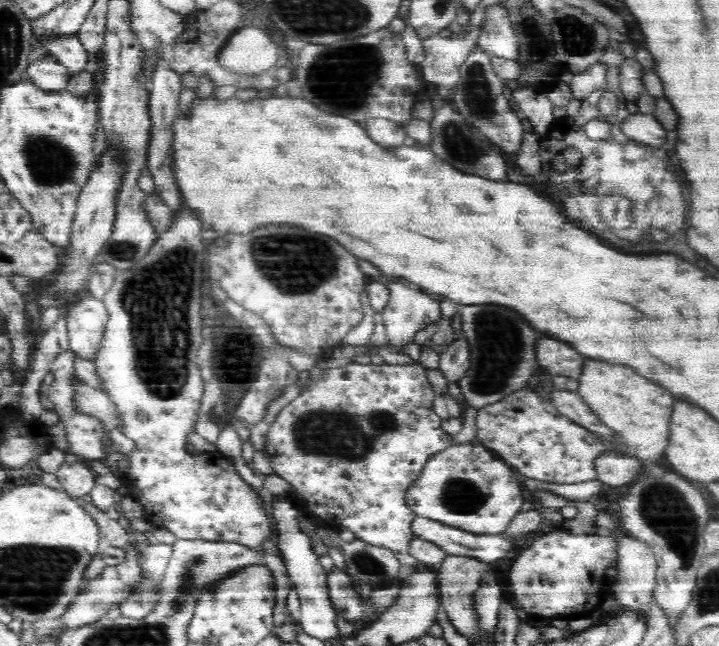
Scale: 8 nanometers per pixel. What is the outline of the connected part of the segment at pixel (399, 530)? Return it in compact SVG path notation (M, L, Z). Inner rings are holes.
M352 361L346 366L326 369L316 382L306 382L304 388L289 404L286 404L274 418L266 434L266 443L263 448L264 454L270 458L270 464L273 472L285 478L297 490L296 498L292 498L293 503L298 510L311 514L313 519L321 518L322 522L330 528L345 527L355 534L355 538L360 538L370 544L388 548L392 551L398 565L404 575L418 572L420 564L410 554L409 546L415 536L410 530L410 522L414 518L414 513L406 507L404 501L404 490L406 486L418 476L424 462L428 460L430 454L444 450L454 443L453 434L446 432L442 428L443 418L433 409L434 390L427 380L425 374L426 368L416 363L412 365L389 365L384 363L380 366L359 364Z

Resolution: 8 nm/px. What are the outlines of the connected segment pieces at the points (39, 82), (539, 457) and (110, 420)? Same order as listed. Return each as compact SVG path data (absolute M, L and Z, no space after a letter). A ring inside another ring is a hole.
M52 56L28 62L24 76L31 78L36 86L48 91L66 89L70 80L66 67Z
M522 389L478 408L475 441L506 460L525 478L556 484L596 479L592 467L594 456L604 450L613 450L596 439L589 430L559 414L553 402L536 394L538 392Z
M82 386L79 388L76 397L76 404L88 414L97 416L103 420L108 431L118 429L125 432L123 412L118 410L111 396L100 389Z

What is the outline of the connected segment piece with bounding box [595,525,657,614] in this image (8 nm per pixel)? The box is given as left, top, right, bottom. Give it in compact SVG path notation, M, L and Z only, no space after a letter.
M595 525L595 530L596 534L601 537L612 537L616 542L618 574L613 581L609 582L616 601L627 611L642 614L653 602L656 590L657 562L654 558L654 553L650 551L650 547L644 545L644 542L630 538L620 528L608 529Z

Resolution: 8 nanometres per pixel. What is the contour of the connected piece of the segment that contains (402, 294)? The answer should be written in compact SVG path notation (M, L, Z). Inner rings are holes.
M393 278L387 284L390 291L389 300L385 308L380 312L385 326L385 334L389 347L401 352L403 345L410 343L414 335L425 325L438 321L442 315L438 301L432 299L427 293L411 284L400 284L398 278Z

